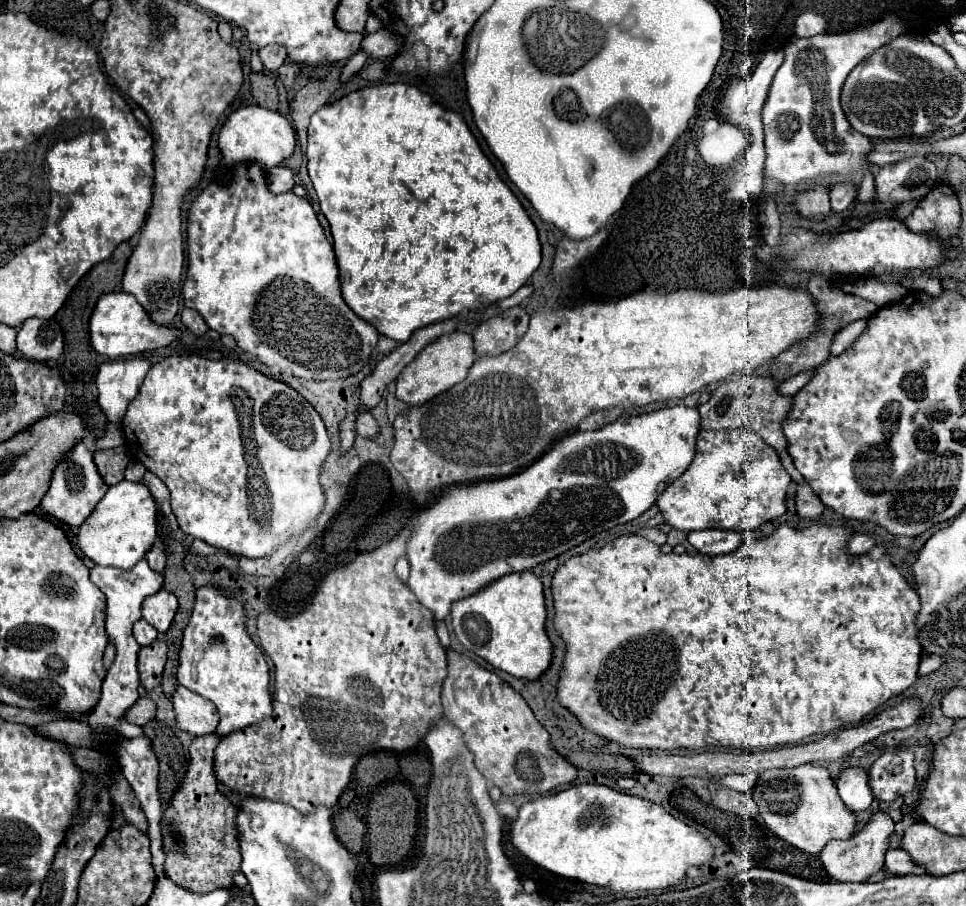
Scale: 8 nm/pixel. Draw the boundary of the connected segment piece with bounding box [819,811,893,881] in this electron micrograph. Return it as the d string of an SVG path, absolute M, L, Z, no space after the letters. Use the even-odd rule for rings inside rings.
M877 811L871 815L869 823L863 829L859 829L853 837L829 841L819 855L821 863L825 871L837 881L865 881L867 877L883 869L883 855L887 853L887 843L891 833L893 833L891 817L883 811Z

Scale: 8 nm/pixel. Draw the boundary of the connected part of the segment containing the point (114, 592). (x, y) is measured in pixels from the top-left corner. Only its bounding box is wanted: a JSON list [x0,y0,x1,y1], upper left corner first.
[89,559,163,751]

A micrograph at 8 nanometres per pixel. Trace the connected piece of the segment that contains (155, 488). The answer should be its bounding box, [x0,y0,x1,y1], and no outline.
[142,471,179,531]

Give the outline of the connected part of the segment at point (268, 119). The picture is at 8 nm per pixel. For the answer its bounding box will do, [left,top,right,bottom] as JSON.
[219,105,295,169]

